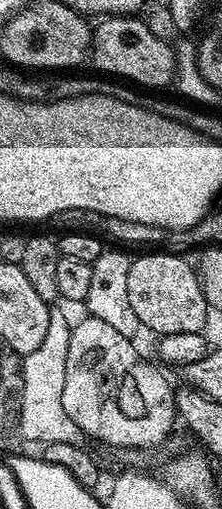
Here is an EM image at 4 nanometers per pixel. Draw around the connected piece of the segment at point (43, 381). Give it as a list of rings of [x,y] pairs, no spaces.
[[[51,309],[48,320],[48,336],[40,343],[36,352],[22,358],[23,400],[20,408],[20,432],[27,443],[45,444],[47,442],[67,442],[68,444],[83,445],[84,435],[76,424],[64,412],[64,372],[68,356],[68,340],[72,329],[71,319],[66,319],[58,311]]]

